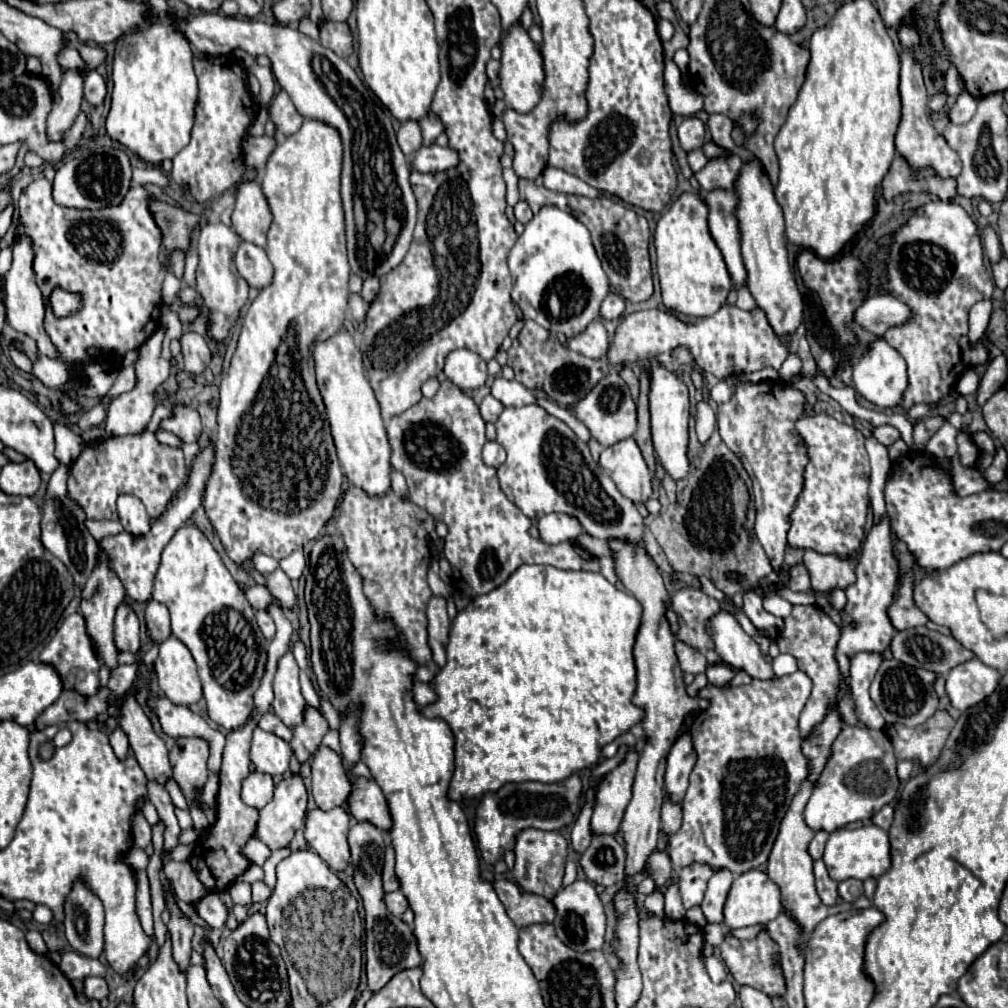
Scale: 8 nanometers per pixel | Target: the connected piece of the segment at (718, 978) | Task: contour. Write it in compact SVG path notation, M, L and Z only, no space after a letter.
M714 956L706 958L706 970L708 970L708 976L710 976L714 982L722 982L722 980L728 978L724 962L718 960L718 958L714 958Z

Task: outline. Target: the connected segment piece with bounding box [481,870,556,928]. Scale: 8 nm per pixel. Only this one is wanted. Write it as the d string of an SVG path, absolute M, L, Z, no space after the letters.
M483 870L481 876L484 876L488 882L494 884L498 898L506 906L508 916L516 924L516 928L524 928L530 924L538 922L552 922L554 920L554 904L542 896L522 892L514 882L510 880L492 880L492 872Z

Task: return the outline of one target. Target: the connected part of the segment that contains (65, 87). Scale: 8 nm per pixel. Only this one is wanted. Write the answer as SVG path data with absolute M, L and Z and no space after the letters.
M66 70L60 82L60 88L52 102L52 112L46 122L48 142L64 140L66 130L74 124L74 118L80 112L82 104L82 76L78 70Z

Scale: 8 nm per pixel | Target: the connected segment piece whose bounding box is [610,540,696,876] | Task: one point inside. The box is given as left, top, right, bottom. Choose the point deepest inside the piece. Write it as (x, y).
(661, 692)

